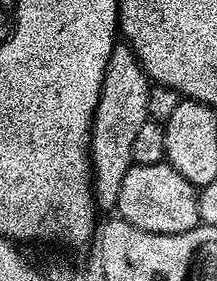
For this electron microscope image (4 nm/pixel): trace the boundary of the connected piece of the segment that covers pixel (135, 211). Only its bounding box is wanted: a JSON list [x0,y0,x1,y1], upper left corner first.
[115,162,200,234]

